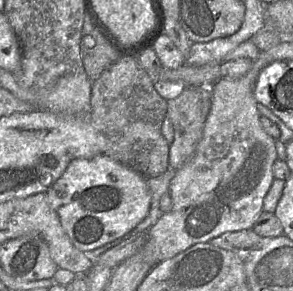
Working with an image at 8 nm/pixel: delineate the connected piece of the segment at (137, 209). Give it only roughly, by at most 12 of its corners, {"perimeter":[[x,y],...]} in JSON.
{"perimeter":[[106,155],[46,192],[83,252],[133,230],[147,179]]}

